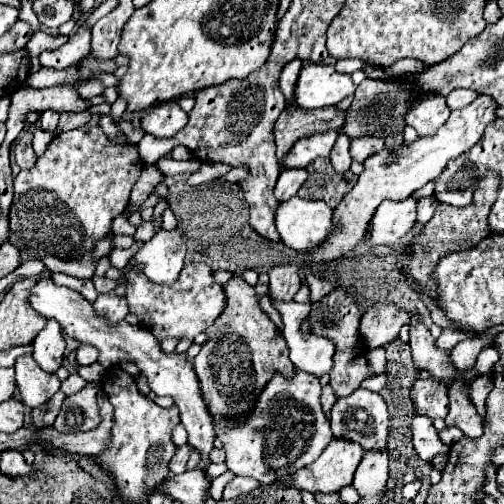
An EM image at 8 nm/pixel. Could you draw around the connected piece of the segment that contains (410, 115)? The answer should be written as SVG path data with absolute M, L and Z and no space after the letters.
M420 93L406 113L406 125L412 125L419 136L434 135L447 121L450 113L440 93Z

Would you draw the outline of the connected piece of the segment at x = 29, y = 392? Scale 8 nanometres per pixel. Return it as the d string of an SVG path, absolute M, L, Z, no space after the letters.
M26 353L16 359L16 385L22 395L24 405L38 407L46 403L60 389L60 379L40 369L32 359L32 353Z

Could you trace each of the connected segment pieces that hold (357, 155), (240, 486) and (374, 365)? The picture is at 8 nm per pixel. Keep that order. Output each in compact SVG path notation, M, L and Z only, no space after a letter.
M358 137L352 141L350 145L350 155L354 161L360 161L364 163L370 155L378 153L384 149L384 139L382 137Z
M234 477L232 481L226 483L226 489L224 489L224 499L232 499L236 495L242 495L242 493L248 493L252 489L258 487L258 481L254 479L244 479L244 477Z
M382 347L368 349L366 359L368 359L368 365L376 374L385 373L387 360L386 352Z

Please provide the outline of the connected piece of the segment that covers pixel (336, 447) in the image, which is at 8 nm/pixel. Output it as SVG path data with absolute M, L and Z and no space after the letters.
M332 441L318 461L306 465L292 477L292 485L310 493L336 493L350 485L354 471L364 453L358 445L346 445L346 441Z

